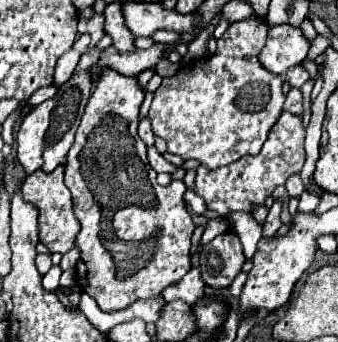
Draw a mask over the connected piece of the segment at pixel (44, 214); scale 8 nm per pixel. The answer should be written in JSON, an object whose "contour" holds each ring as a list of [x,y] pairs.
{"contour":[[[57,167],[53,173],[35,171],[33,175],[27,175],[21,185],[21,193],[29,203],[33,203],[39,209],[39,241],[51,253],[65,255],[75,243],[75,235],[79,233],[79,221],[73,213],[71,193],[63,183],[63,167]]]}

